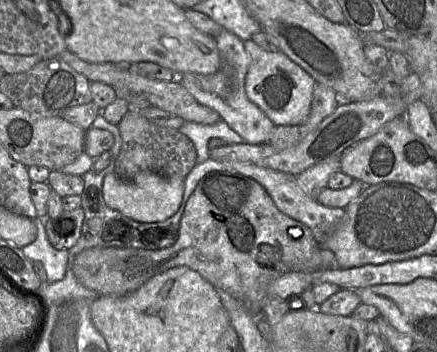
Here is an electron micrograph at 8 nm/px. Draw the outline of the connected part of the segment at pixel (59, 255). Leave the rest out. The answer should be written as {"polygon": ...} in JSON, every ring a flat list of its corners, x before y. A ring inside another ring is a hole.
{"polygon":[[37,216,33,221,37,227,37,238,32,244,21,248,22,252,32,262,40,262,44,266,49,283,61,281,66,275,69,250,57,250,51,245,47,237,44,221,41,217]]}

